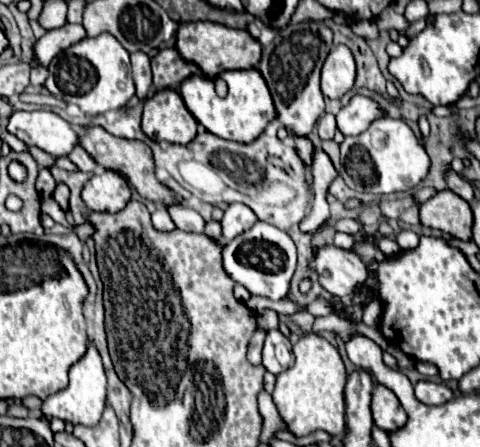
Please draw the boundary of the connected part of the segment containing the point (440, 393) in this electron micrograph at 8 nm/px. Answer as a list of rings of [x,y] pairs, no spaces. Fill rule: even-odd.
[[[418,382],[414,386],[414,394],[422,404],[430,404],[430,406],[440,406],[452,400],[454,396],[454,392],[446,384],[438,384],[438,382]]]

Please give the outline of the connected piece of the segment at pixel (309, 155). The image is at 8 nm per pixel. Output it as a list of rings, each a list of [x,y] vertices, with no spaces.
[[[294,136],[294,148],[296,148],[296,154],[300,156],[300,160],[304,162],[304,166],[310,170],[312,168],[312,160],[314,160],[314,152],[316,152],[316,148],[314,148],[314,144],[310,142],[310,138],[306,138],[306,136]]]

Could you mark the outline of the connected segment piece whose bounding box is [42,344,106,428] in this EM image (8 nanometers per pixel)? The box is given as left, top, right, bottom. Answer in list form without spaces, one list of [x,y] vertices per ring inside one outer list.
[[[90,344],[88,352],[80,358],[80,362],[76,362],[70,368],[68,388],[46,398],[42,404],[42,414],[48,418],[60,418],[64,422],[70,422],[72,426],[84,424],[84,426],[92,428],[100,422],[104,406],[106,406],[106,376],[104,376],[104,368],[102,368],[102,358],[100,358],[98,350]]]

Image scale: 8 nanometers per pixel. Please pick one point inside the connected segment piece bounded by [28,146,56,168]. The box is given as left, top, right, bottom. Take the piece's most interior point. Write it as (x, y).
(42, 158)

